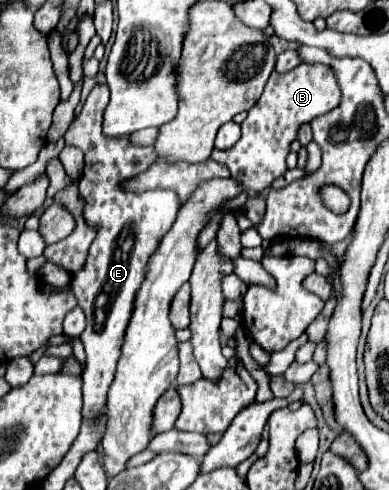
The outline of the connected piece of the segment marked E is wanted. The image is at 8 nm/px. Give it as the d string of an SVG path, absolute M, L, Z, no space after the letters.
M97 84L90 91L82 113L70 123L64 135L66 145L78 147L84 153L86 165L80 179L80 193L86 201L84 219L88 219L88 223L98 229L84 271L80 275L74 275L70 283L72 293L78 299L78 307L82 307L86 315L86 329L80 335L86 347L86 371L82 375L84 419L98 419L106 407L106 391L114 379L124 327L132 311L132 299L144 279L146 263L152 251L156 251L160 239L172 227L180 209L176 193L172 191L156 189L146 193L124 193L120 189L122 181L150 167L152 147L136 147L128 143L128 137L112 139L102 133L102 113L109 98L108 86Z

